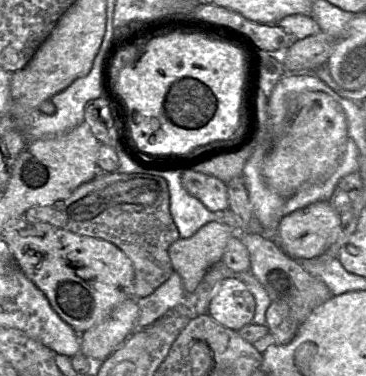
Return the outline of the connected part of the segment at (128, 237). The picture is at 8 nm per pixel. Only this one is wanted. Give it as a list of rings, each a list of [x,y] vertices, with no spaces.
[[[101,172],[65,199],[46,206],[30,207],[25,211],[24,217],[30,222],[48,223],[116,245],[133,263],[131,297],[142,298],[153,293],[174,271],[169,247],[180,235],[169,208],[169,190],[162,177],[151,173]]]

